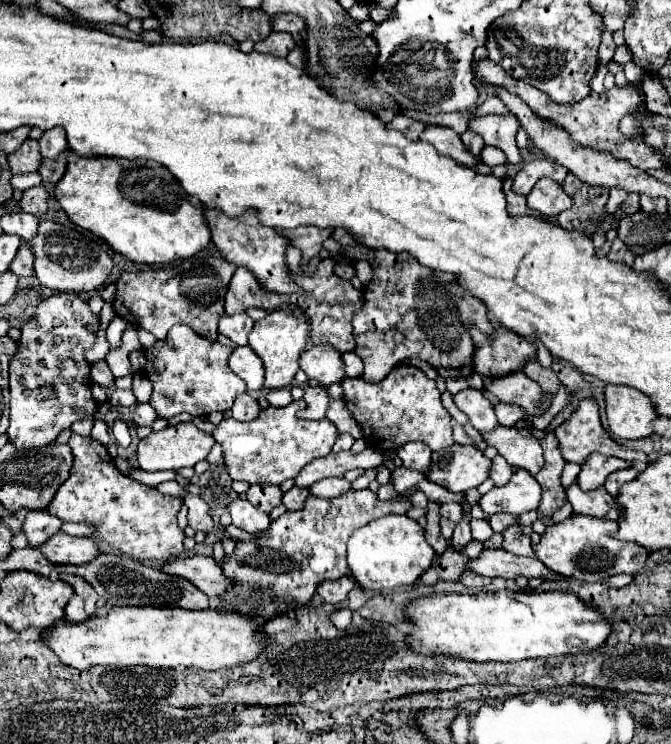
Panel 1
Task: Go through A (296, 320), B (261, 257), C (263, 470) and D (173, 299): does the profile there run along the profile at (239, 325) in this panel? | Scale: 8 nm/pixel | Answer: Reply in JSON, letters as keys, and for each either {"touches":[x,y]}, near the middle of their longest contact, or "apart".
{"A":{"touches":[249,332]},"B":"apart","C":"apart","D":{"touches":[217,323]}}

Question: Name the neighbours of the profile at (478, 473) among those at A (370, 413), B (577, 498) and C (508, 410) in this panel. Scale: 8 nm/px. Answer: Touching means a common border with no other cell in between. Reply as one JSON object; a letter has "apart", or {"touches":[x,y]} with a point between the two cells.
{"A":{"touches":[445,448]},"B":"apart","C":"apart"}

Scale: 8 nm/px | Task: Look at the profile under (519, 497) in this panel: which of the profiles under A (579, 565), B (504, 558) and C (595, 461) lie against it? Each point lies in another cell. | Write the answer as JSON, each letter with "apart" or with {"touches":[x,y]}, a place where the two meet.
{"A":"apart","B":"apart","C":"apart"}

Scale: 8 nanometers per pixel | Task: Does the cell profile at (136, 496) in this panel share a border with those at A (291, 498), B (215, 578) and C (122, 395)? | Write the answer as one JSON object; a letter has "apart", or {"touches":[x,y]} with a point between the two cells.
{"A":"apart","B":{"touches":[173,559]},"C":"apart"}

